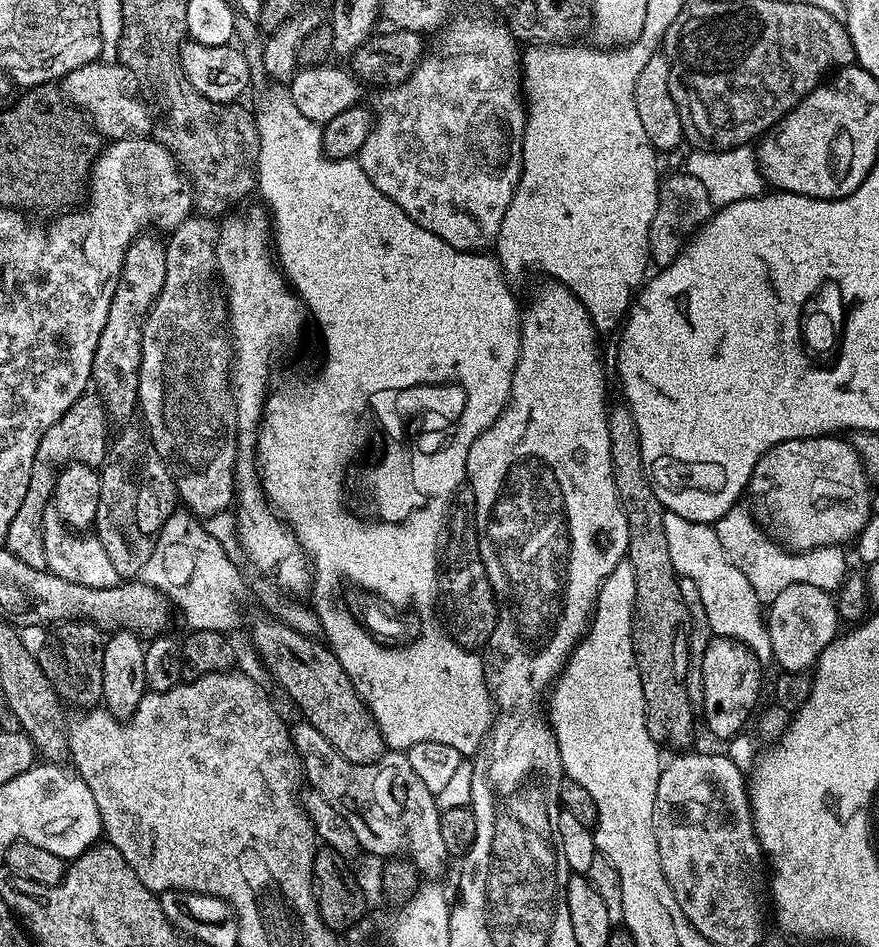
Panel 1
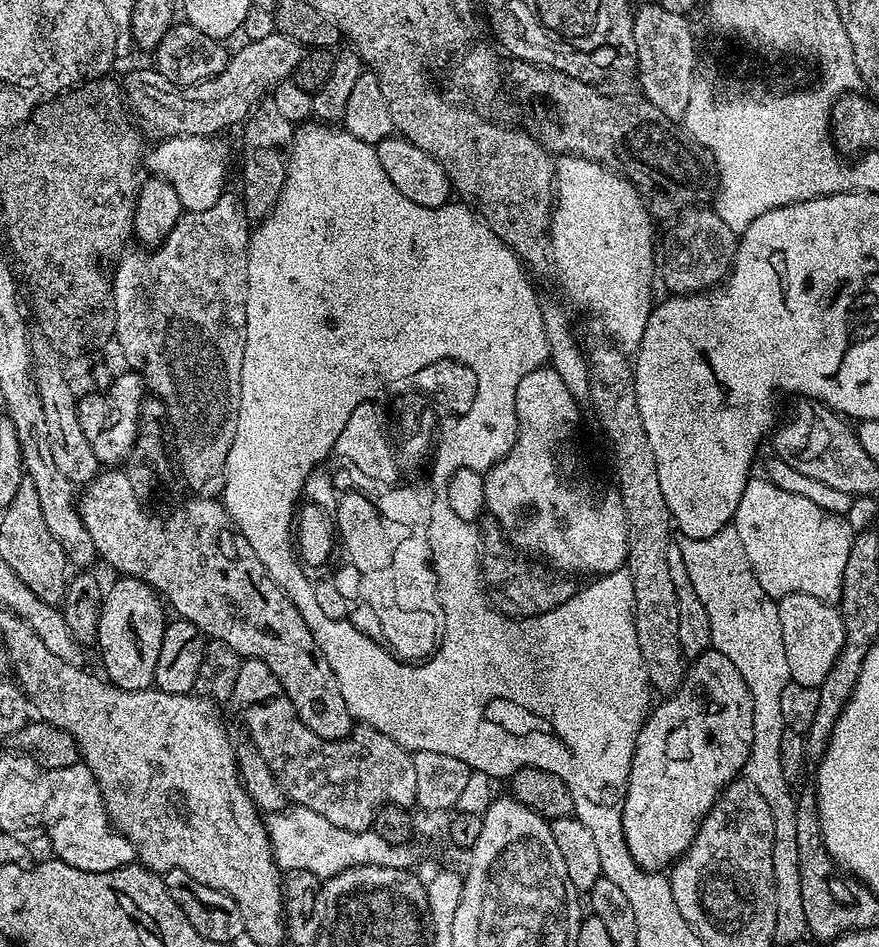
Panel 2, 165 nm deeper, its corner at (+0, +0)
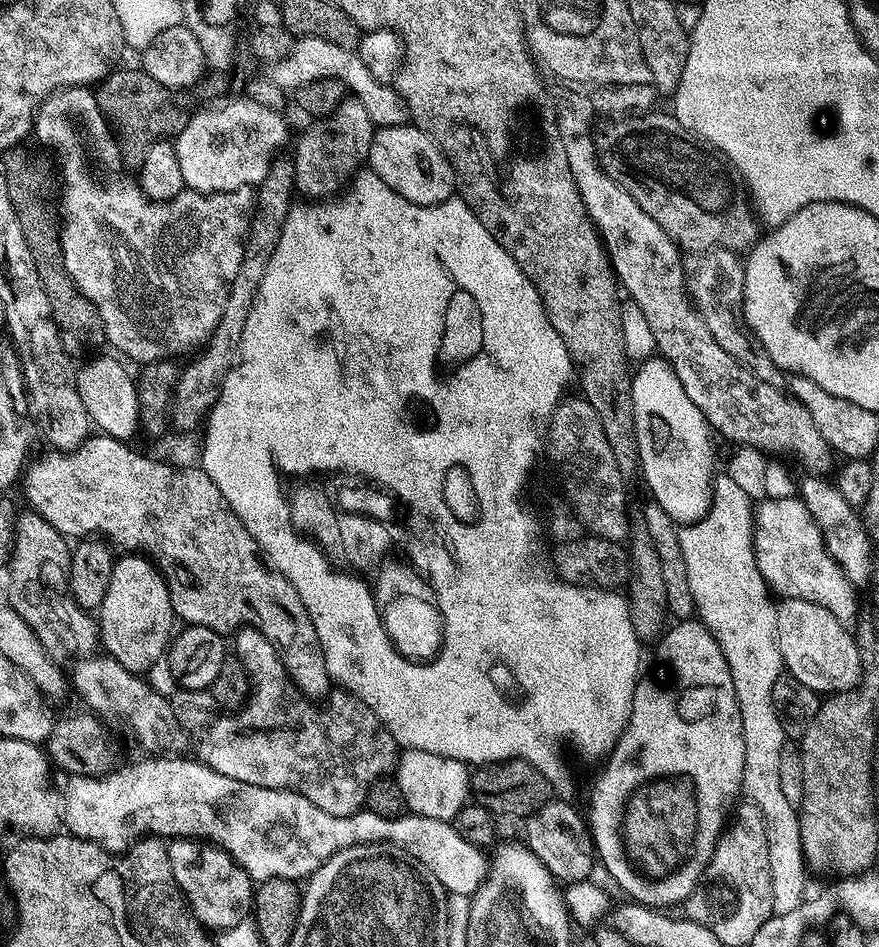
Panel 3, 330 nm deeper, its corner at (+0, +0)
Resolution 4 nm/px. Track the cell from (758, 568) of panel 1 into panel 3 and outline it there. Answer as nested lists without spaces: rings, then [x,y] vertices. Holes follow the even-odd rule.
[[[791,496],[786,499],[761,501],[754,512],[753,536],[759,572],[777,597],[799,598],[816,603],[832,612],[845,626],[855,623],[855,589],[829,555],[820,528],[813,522],[803,499]]]

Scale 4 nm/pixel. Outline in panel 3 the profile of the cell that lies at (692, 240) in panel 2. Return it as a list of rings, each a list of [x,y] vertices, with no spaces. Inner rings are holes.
[[[724,249],[702,252],[687,261],[686,275],[688,293],[700,317],[706,322],[706,330],[714,334],[718,346],[722,346],[722,350],[726,350],[726,354],[730,354],[734,362],[750,370],[754,378],[780,388],[785,383],[785,373],[781,372],[774,358],[766,354],[766,346],[762,346],[744,317],[744,266],[741,257]]]

